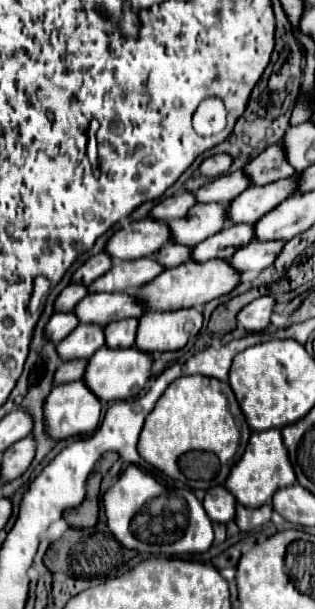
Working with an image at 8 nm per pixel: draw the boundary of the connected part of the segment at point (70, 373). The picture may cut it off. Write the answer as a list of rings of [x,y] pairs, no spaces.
[[[62,362],[54,374],[54,384],[68,384],[76,382],[84,376],[86,362]]]

